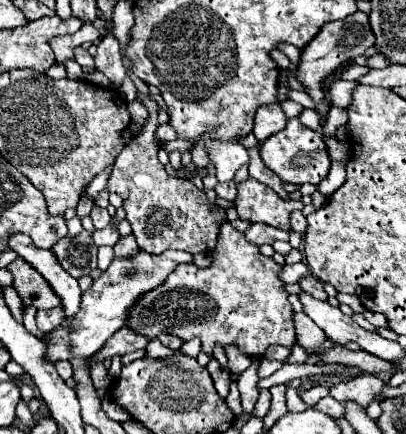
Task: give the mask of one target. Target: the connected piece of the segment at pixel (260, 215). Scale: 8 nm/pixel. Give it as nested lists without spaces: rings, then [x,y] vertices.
[[[252,177],[238,185],[234,205],[240,219],[248,223],[266,223],[282,231],[290,231],[290,213],[304,207],[300,200],[282,199],[276,191]]]

